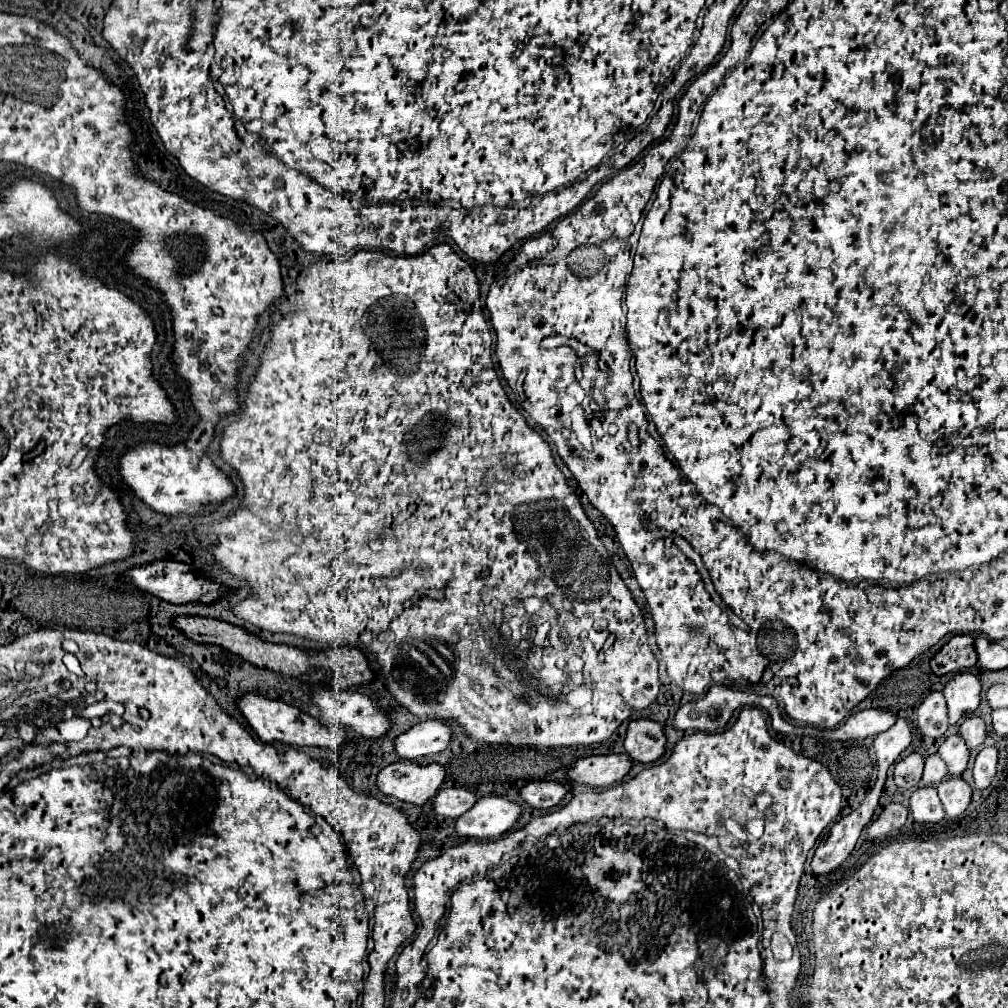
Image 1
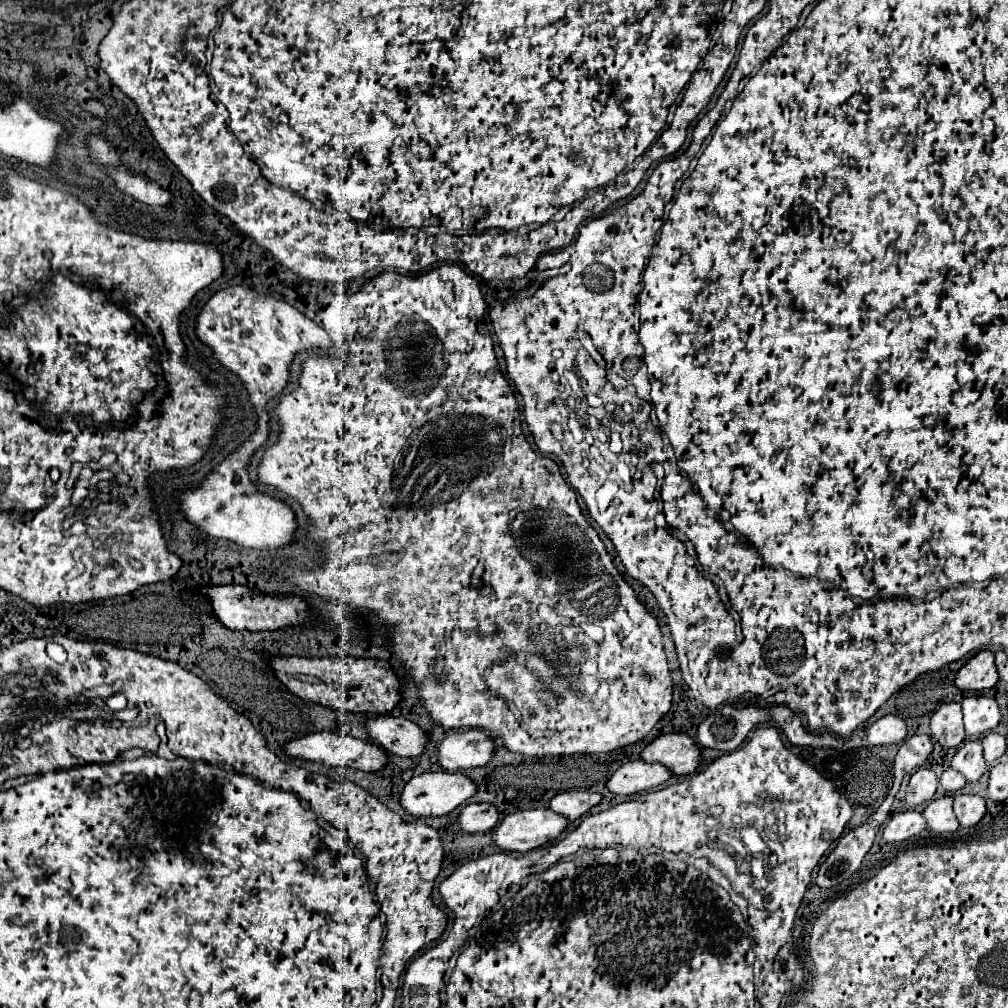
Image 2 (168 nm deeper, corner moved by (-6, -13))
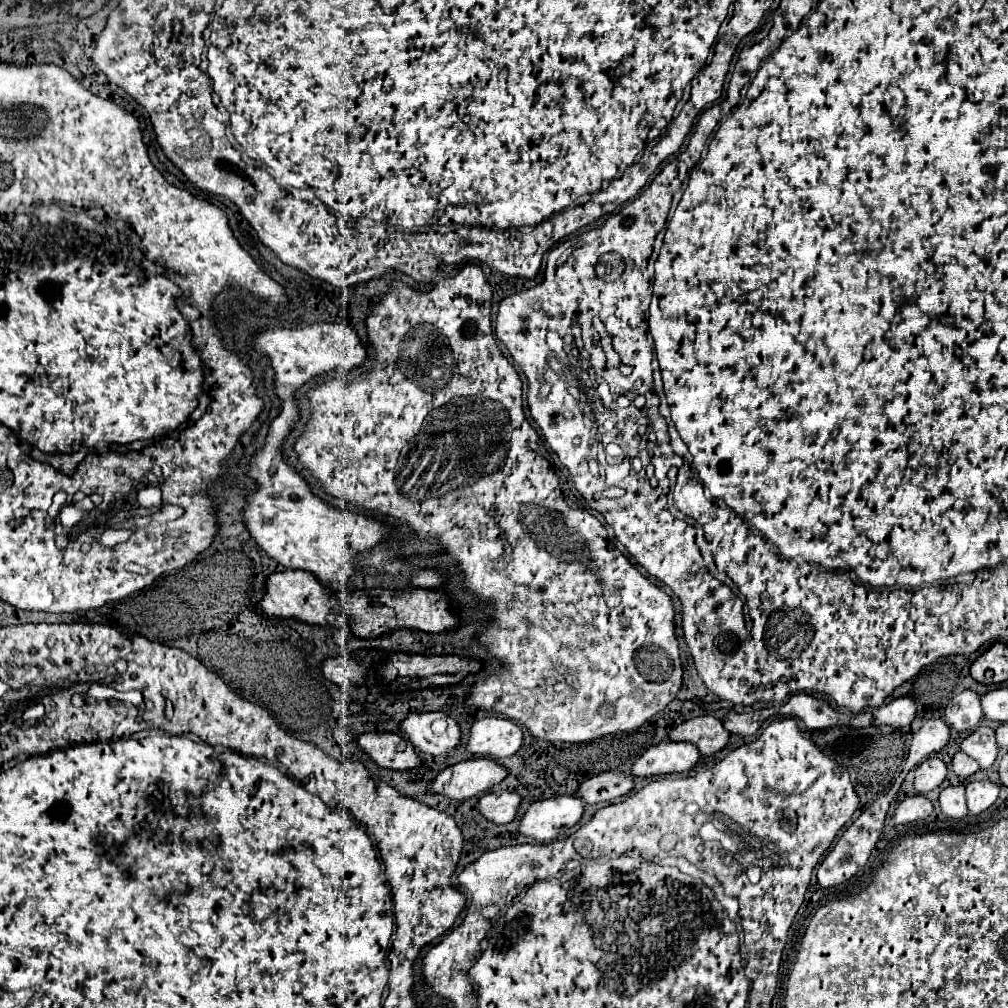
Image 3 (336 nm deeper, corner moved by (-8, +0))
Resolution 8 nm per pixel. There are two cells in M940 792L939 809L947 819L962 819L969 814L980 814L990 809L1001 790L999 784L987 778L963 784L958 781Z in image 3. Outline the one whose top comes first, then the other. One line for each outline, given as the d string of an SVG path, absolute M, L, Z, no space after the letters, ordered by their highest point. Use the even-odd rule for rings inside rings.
M987 778L974 780L965 785L965 796L969 814L980 814L984 810L990 809L996 802L1001 790L999 784Z
M958 781L940 792L939 809L942 816L947 819L962 819L969 815L967 799L965 796L965 785Z

